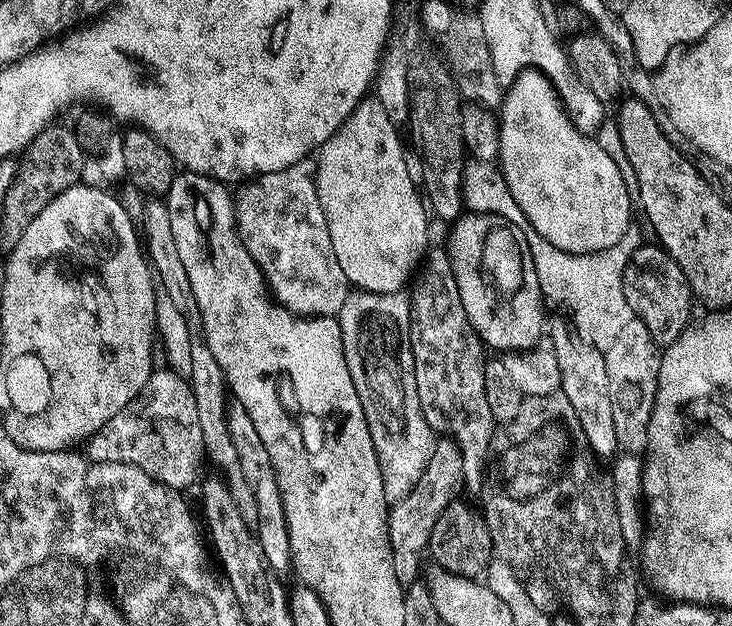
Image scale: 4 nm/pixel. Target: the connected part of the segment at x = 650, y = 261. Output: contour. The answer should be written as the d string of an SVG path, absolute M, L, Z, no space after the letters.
M642 246L633 253L628 269L624 271L622 294L626 294L633 317L650 330L650 338L654 338L657 349L668 349L693 319L694 297L692 287L686 282L686 274L682 274L678 262L674 262L674 258L670 258L659 246Z

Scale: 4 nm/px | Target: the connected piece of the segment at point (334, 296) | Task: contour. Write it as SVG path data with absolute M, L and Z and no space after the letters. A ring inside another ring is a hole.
M299 160L286 170L249 179L240 190L234 196L236 230L240 233L240 240L246 246L250 258L254 258L254 262L260 267L276 303L283 304L288 311L298 316L339 317L350 294L350 281L346 274L342 274L342 266L338 266L338 258L330 242L326 214L322 210L316 189L313 161Z

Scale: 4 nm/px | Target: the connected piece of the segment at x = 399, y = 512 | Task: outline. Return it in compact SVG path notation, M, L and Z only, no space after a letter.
M437 443L432 449L432 457L414 490L406 494L397 504L391 505L388 513L388 537L392 551L392 565L394 574L400 579L401 585L407 586L417 579L420 570L420 555L425 555L428 539L434 530L434 522L446 510L446 506L453 503L452 487L458 480L458 452L452 444Z

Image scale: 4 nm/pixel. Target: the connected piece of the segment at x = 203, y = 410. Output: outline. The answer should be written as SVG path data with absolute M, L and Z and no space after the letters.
M179 268L164 270L168 272L159 273L158 284L162 289L163 295L174 302L175 309L185 318L186 329L189 330L191 367L190 383L194 396L194 403L197 406L198 425L201 426L201 438L206 448L212 451L212 460L218 464L221 469L224 480L227 481L230 495L234 500L235 506L242 514L242 519L246 526L255 529L258 522L258 506L254 503L254 490L246 482L246 474L242 474L242 462L238 460L238 450L234 446L234 438L230 436L230 426L228 417L228 400L230 404L230 393L228 386L224 382L224 371L222 366L214 359L214 354L210 354L210 346L206 346L204 337L204 327L202 326L202 314L194 302L194 290L190 290L190 277Z

